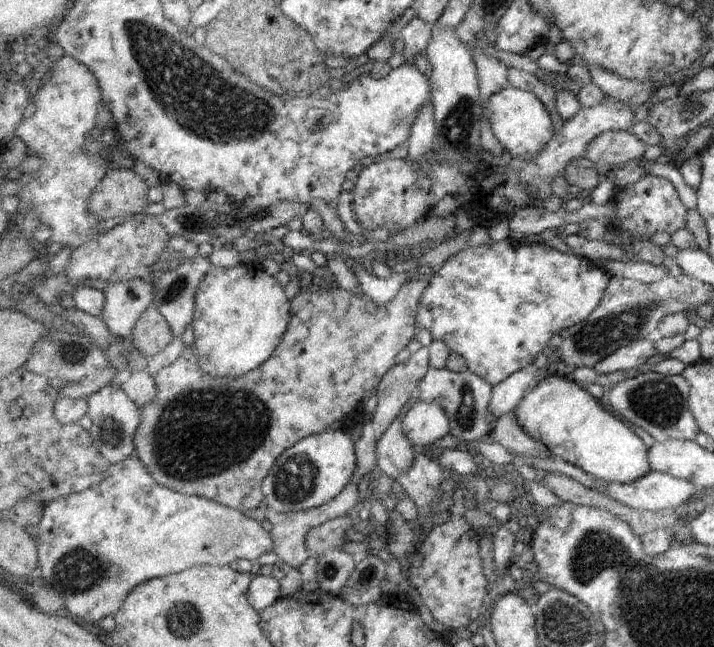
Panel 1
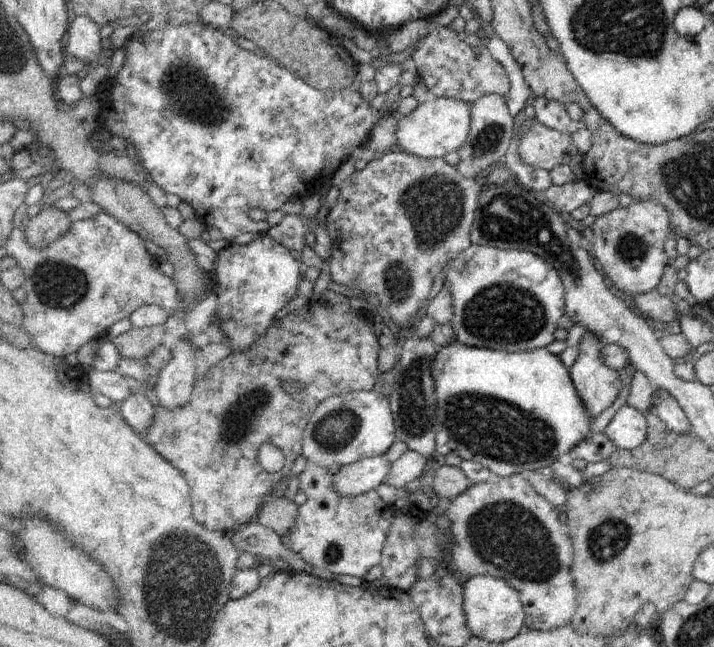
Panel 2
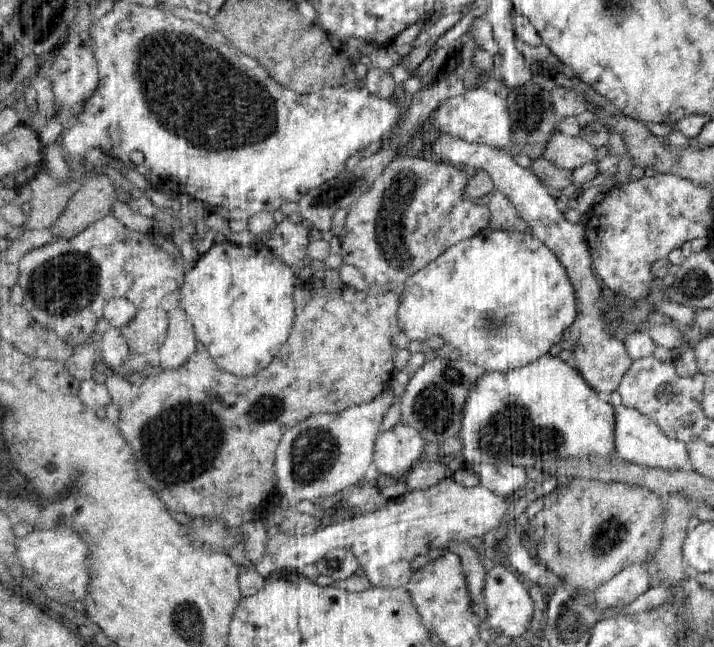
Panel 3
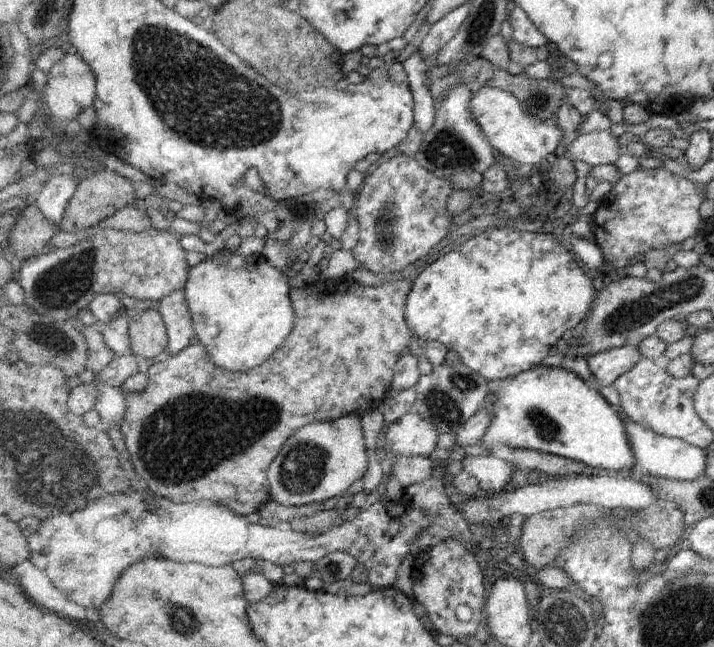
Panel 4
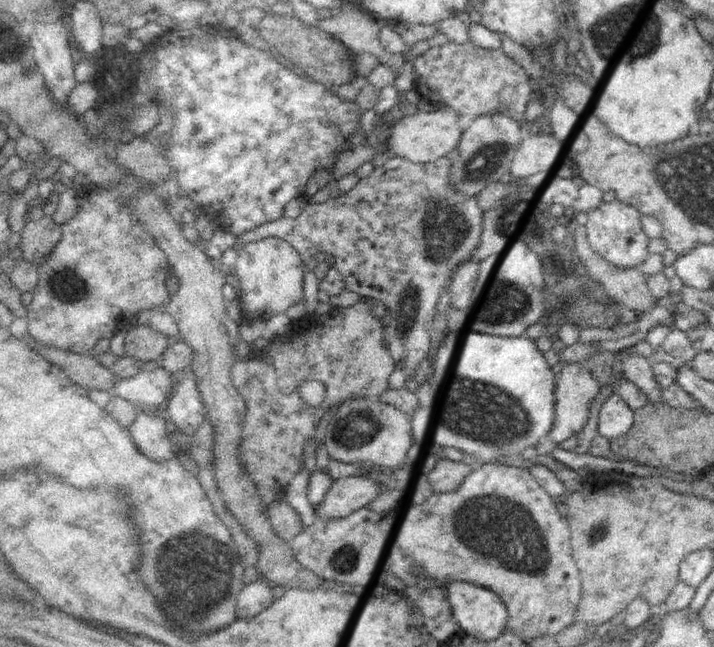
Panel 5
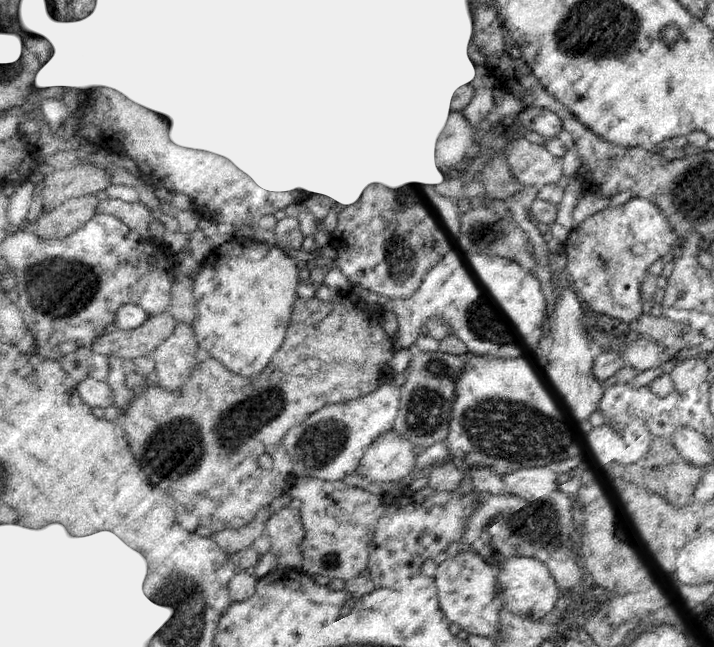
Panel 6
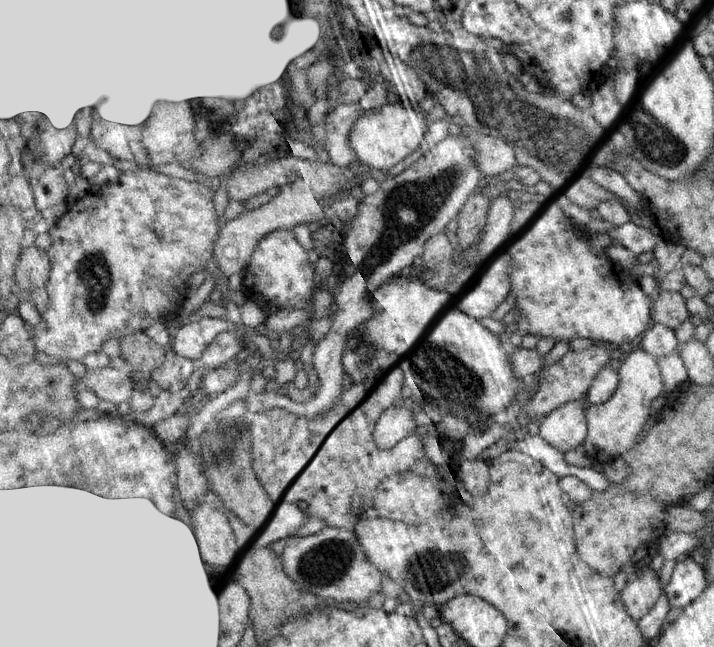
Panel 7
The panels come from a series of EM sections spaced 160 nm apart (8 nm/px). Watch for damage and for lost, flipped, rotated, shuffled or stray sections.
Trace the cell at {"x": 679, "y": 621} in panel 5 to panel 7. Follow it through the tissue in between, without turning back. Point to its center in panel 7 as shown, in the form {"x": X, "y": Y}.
{"x": 521, "y": 542}

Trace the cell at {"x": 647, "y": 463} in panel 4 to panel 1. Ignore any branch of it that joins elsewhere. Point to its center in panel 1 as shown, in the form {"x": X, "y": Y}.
{"x": 687, "y": 460}

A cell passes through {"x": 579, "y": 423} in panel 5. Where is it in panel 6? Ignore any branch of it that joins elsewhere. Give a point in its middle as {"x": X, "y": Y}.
{"x": 569, "y": 379}

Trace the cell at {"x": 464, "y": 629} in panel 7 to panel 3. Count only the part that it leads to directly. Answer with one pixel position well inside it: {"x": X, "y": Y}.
{"x": 510, "y": 610}

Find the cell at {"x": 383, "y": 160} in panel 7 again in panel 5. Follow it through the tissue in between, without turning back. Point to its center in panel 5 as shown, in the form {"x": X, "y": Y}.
{"x": 425, "y": 138}

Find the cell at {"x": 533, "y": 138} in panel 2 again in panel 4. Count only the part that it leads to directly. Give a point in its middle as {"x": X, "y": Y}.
{"x": 595, "y": 149}

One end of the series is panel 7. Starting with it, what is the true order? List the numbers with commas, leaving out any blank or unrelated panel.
7, 5, 2, 6, 3, 4, 1

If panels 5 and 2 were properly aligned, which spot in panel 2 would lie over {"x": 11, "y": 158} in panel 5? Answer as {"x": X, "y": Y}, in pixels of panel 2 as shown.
{"x": 8, "y": 156}

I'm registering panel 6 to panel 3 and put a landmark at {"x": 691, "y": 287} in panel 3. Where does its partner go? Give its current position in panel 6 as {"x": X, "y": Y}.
{"x": 671, "y": 301}

